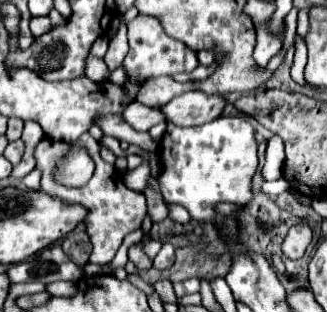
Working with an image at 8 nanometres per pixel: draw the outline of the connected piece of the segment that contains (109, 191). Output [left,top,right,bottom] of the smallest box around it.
[36,133,146,265]

